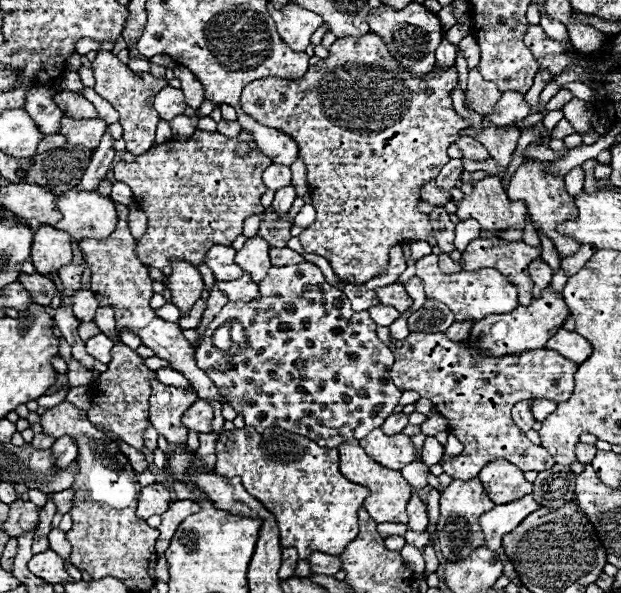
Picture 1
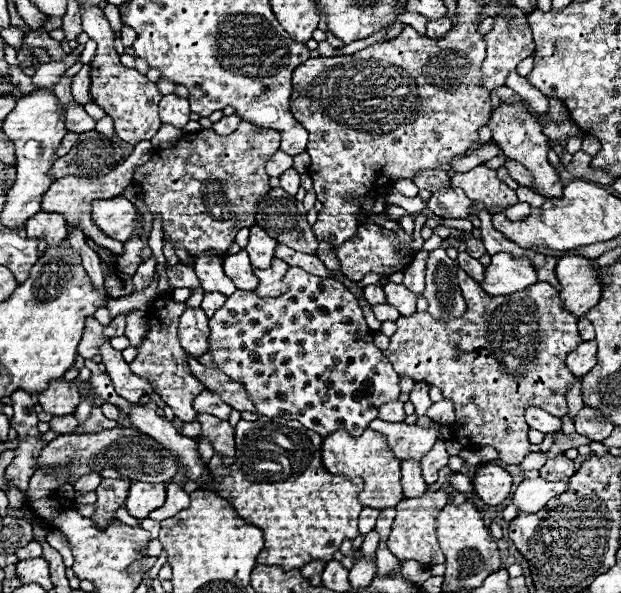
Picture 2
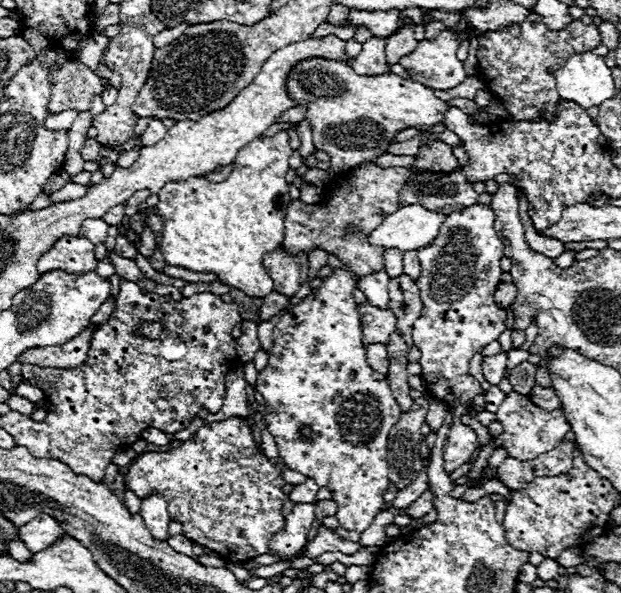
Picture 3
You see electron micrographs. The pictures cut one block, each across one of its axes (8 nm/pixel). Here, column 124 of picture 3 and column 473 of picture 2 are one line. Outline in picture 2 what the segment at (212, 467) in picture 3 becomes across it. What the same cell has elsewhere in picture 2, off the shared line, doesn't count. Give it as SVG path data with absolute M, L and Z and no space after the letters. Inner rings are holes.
M484 464L476 470L472 478L474 490L480 496L480 500L488 506L500 506L512 488L512 476L496 464Z

